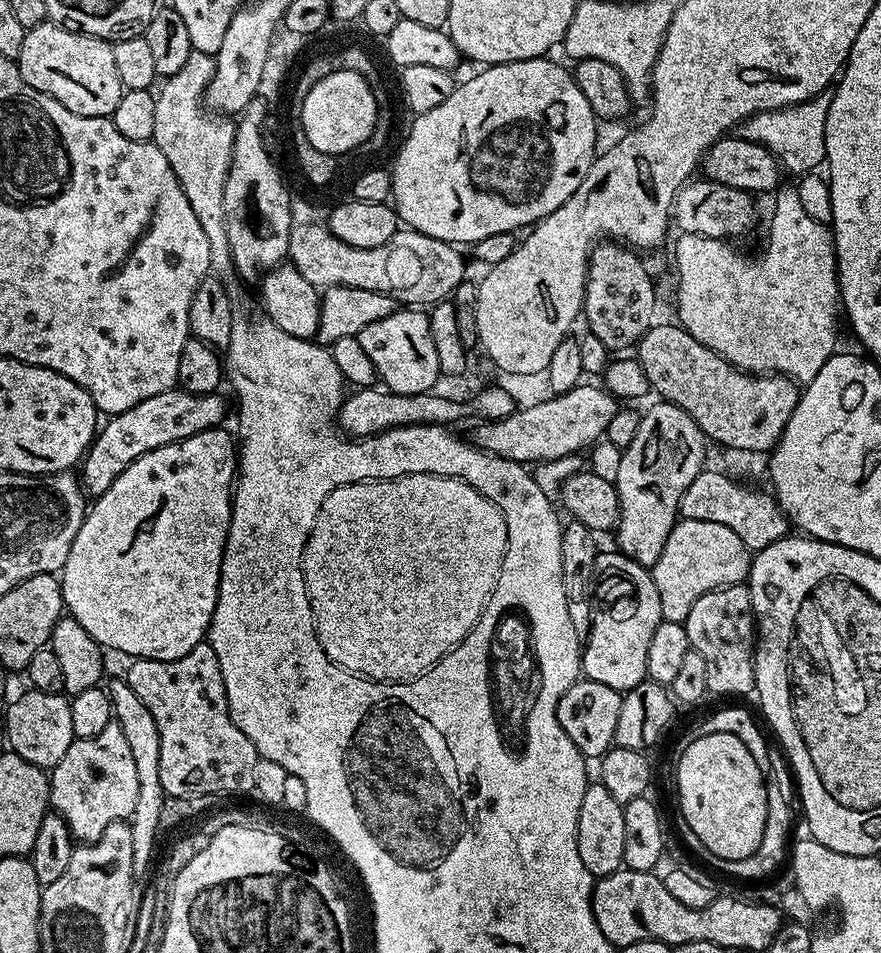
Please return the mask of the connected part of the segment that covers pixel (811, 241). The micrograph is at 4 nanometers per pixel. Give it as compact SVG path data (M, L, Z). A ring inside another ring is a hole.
M790 182L781 183L780 187L776 189L774 193L774 199L776 199L776 205L772 208L772 221L768 224L768 237L764 240L764 249L761 250L757 256L747 256L744 252L735 252L731 248L731 243L725 242L724 240L715 240L709 236L703 236L702 234L686 234L685 232L680 232L677 235L676 240L676 316L675 319L678 321L680 327L685 328L692 337L698 342L702 342L702 346L706 346L710 350L714 350L722 358L726 358L726 362L730 362L736 368L739 368L741 372L750 372L753 374L779 374L782 376L787 376L789 380L795 380L801 385L809 384L814 378L814 374L818 374L818 370L822 370L822 366L826 366L826 362L834 355L837 351L838 345L836 345L836 312L838 316L838 309L841 307L840 303L840 283L836 277L836 244L832 240L832 230L831 227L822 222L818 222L814 218L810 218L810 214L806 214L806 210L802 206L802 198L798 198L798 190L796 189L796 184Z

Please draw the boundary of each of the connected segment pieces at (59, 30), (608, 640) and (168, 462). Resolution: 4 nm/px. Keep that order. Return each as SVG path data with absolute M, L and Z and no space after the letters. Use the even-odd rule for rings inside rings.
M44 22L33 23L33 28L29 27L24 34L18 57L22 78L34 90L42 90L42 94L62 102L66 110L74 110L74 114L111 117L126 91L118 55L112 49L115 47L107 40L87 36L60 22L40 23Z
M619 550L601 551L596 558L594 577L594 611L590 634L582 644L582 672L587 679L602 682L621 694L638 686L647 677L646 650L650 650L650 638L658 630L662 619L662 602L658 602L658 590L652 581L652 573L647 567L634 562Z
M217 426L194 434L185 440L170 442L166 446L158 446L158 450L150 450L150 454L142 454L118 478L114 478L114 486L106 490L106 494L95 497L94 503L89 507L82 526L78 530L78 538L70 546L70 554L66 558L64 567L59 573L60 589L64 595L64 607L67 615L73 616L105 650L113 648L121 652L127 658L139 658L142 660L177 660L198 645L205 643L208 627L212 624L214 606L218 598L218 586L220 585L220 571L222 570L222 558L224 547L228 537L228 527L232 517L232 493L234 481L238 475L238 444L228 432L223 432L223 427Z

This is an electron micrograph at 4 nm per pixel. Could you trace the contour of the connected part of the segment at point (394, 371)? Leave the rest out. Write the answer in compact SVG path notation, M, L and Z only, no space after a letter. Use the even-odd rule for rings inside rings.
M397 310L390 314L390 318L382 318L382 322L370 322L370 326L360 332L359 339L362 350L366 350L370 362L374 362L376 375L387 391L422 394L437 387L436 380L441 379L438 350L434 350L427 311L405 314L403 310Z

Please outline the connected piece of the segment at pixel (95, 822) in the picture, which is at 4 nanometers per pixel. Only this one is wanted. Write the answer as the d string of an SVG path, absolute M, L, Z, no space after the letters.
M115 722L102 734L85 740L73 739L70 750L50 770L48 803L72 832L76 842L91 842L102 838L102 830L115 820L127 821L138 806L138 766L130 754L126 734Z

